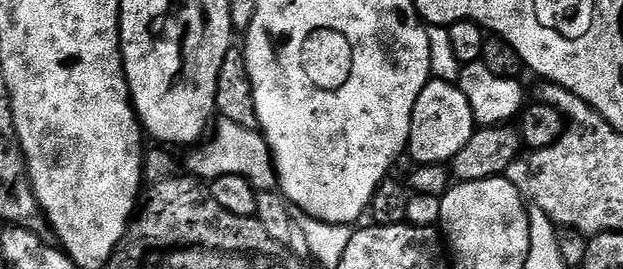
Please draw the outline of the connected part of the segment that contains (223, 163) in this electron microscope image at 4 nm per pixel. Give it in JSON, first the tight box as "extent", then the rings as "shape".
{"extent":[186,121,275,192],"shape":[[[219,121],[209,137],[197,148],[191,149],[189,154],[190,159],[187,160],[186,166],[190,170],[187,171],[199,179],[213,180],[220,176],[244,176],[244,180],[252,183],[254,189],[259,192],[270,192],[275,189],[274,159],[270,157],[270,147],[266,145],[266,139],[258,130],[240,128],[240,124]]]}

